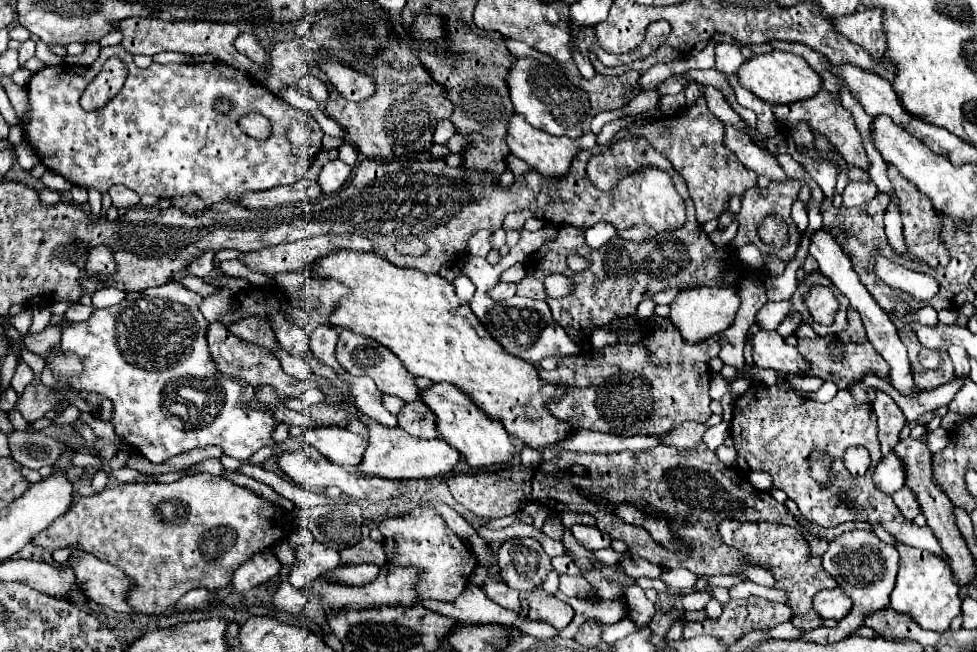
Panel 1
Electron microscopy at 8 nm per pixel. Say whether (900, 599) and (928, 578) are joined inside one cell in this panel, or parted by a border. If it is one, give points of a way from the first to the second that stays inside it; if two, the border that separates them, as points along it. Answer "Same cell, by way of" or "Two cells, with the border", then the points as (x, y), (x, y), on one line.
Same cell, by way of (915, 588)

